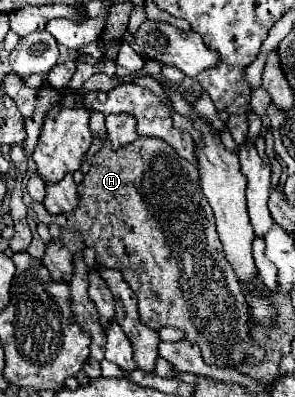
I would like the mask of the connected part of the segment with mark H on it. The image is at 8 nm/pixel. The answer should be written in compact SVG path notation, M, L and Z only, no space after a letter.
M137 137L119 151L115 151L107 139L91 157L91 169L77 185L77 195L79 205L71 213L51 215L35 201L33 211L45 225L57 223L59 227L79 231L85 247L95 249L97 263L123 273L123 279L137 295L141 321L147 327L161 329L171 325L183 329L187 333L185 339L199 345L203 361L211 367L235 367L241 363L259 363L263 359L263 349L251 341L245 295L233 267L225 259L213 211L199 187L199 171L193 163L179 157L171 145L155 137Z

